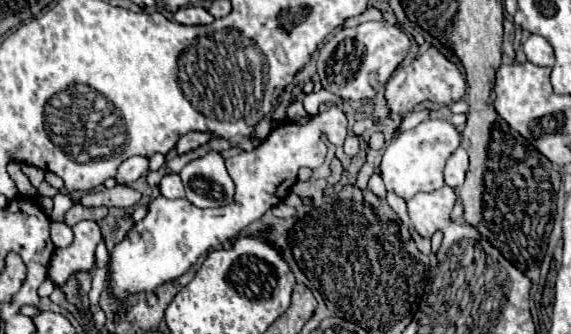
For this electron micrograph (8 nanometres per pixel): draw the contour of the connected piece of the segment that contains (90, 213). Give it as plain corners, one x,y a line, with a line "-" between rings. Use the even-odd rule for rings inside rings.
73,204
73,208
67,212
67,224
73,226
81,220
103,220
107,216
107,208
87,208
83,204

